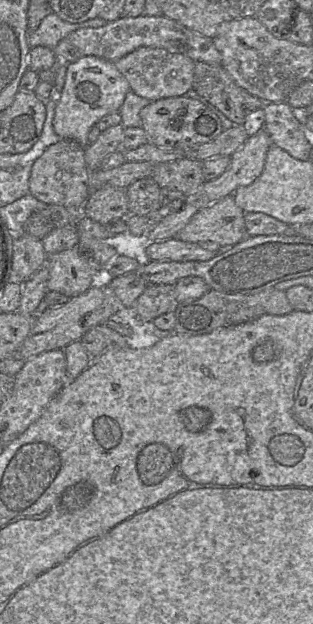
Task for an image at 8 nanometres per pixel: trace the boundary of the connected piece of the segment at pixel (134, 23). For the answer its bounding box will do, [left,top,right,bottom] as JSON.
[67,16,221,65]

